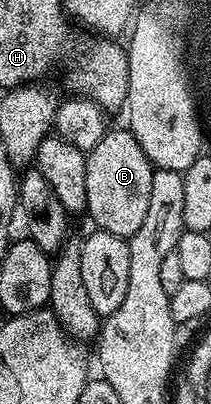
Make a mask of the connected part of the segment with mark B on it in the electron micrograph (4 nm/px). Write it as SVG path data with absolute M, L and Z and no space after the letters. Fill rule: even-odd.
M112 129L105 130L102 141L98 141L98 145L94 145L92 151L87 152L86 155L86 215L96 222L95 226L99 230L106 233L114 233L118 237L129 240L134 233L138 233L138 229L142 226L142 221L146 218L146 208L150 205L150 185L152 184L152 172L154 168L152 162L146 157L146 153L142 153L142 145L138 145L138 141L132 135L131 131L121 129L121 131L112 131Z

